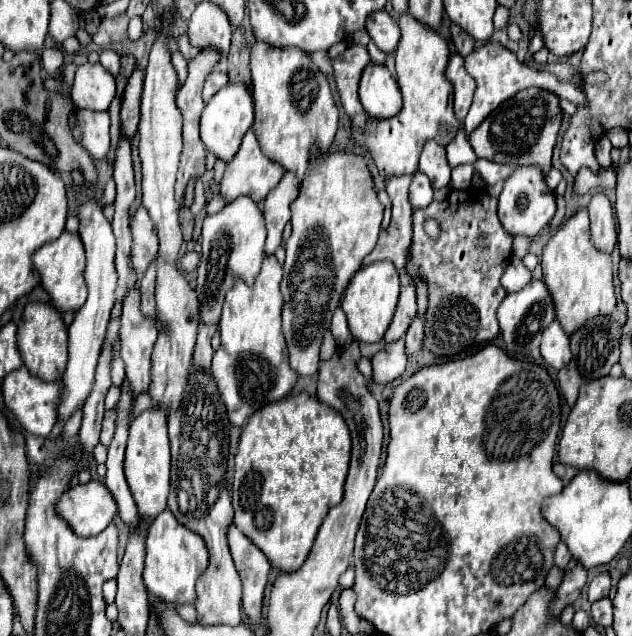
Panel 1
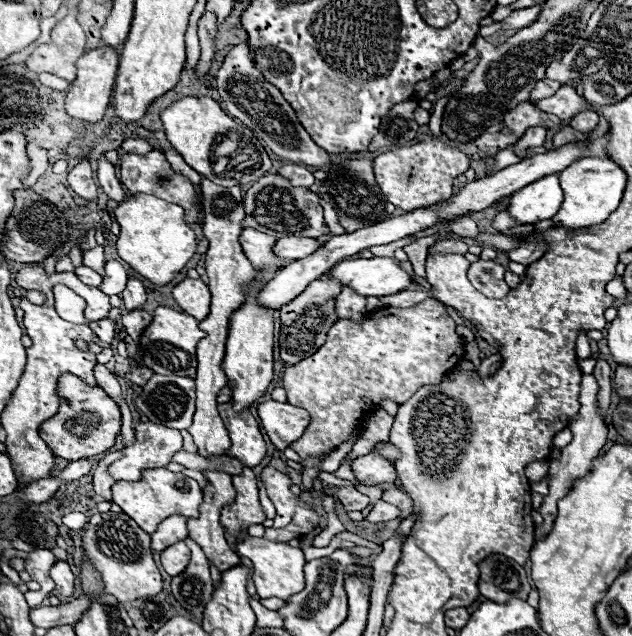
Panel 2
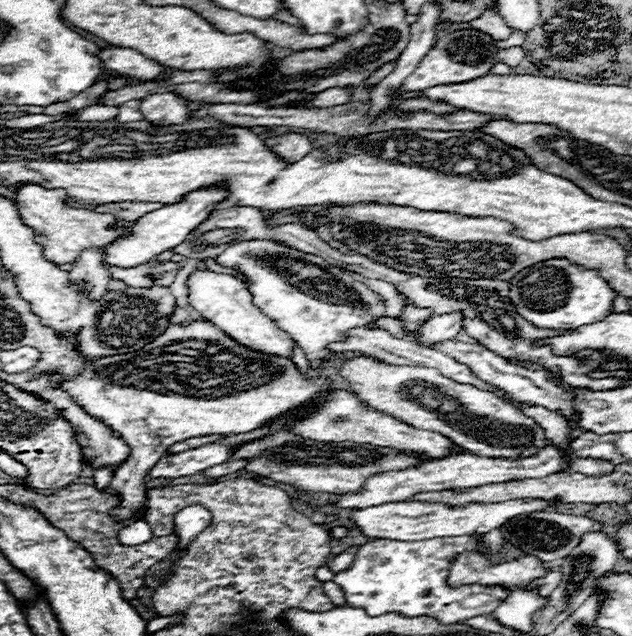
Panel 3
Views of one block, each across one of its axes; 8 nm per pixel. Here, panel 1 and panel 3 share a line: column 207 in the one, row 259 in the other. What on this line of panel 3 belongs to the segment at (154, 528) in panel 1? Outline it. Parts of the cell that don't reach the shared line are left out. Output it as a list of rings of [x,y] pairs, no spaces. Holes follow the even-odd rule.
[[[566,258],[538,262],[532,268],[518,272],[510,280],[510,300],[516,312],[538,328],[568,330],[600,322],[612,310],[614,298],[616,292],[596,270],[576,266]]]

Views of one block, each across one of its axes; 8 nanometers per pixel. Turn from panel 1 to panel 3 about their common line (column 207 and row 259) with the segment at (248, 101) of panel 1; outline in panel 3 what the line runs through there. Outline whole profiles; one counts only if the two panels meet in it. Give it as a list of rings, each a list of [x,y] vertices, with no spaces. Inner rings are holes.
[[[206,186],[206,188],[198,188],[198,190],[192,190],[188,192],[180,202],[176,204],[164,204],[162,208],[158,210],[152,210],[148,214],[144,214],[142,218],[138,218],[130,230],[132,230],[132,236],[126,236],[126,238],[120,238],[116,240],[114,244],[110,244],[106,248],[106,254],[104,254],[104,262],[110,264],[110,266],[122,266],[122,268],[128,268],[128,266],[136,266],[136,264],[144,264],[148,260],[152,260],[154,256],[158,256],[160,252],[168,250],[168,248],[174,248],[178,246],[180,242],[184,242],[184,238],[194,230],[198,228],[198,224],[202,224],[214,210],[216,206],[228,198],[228,190],[224,186]]]

